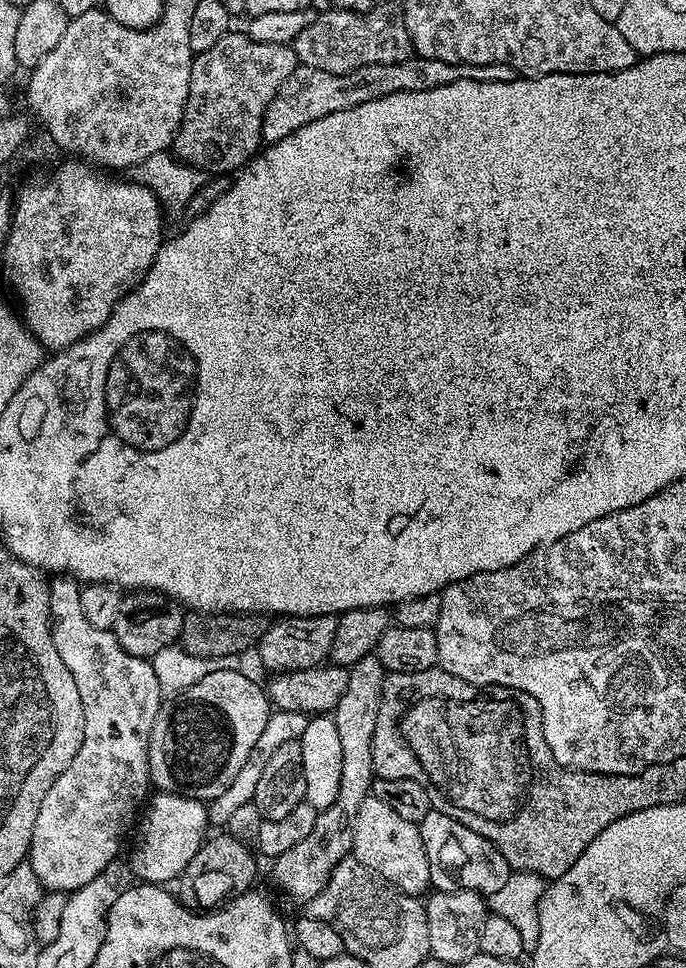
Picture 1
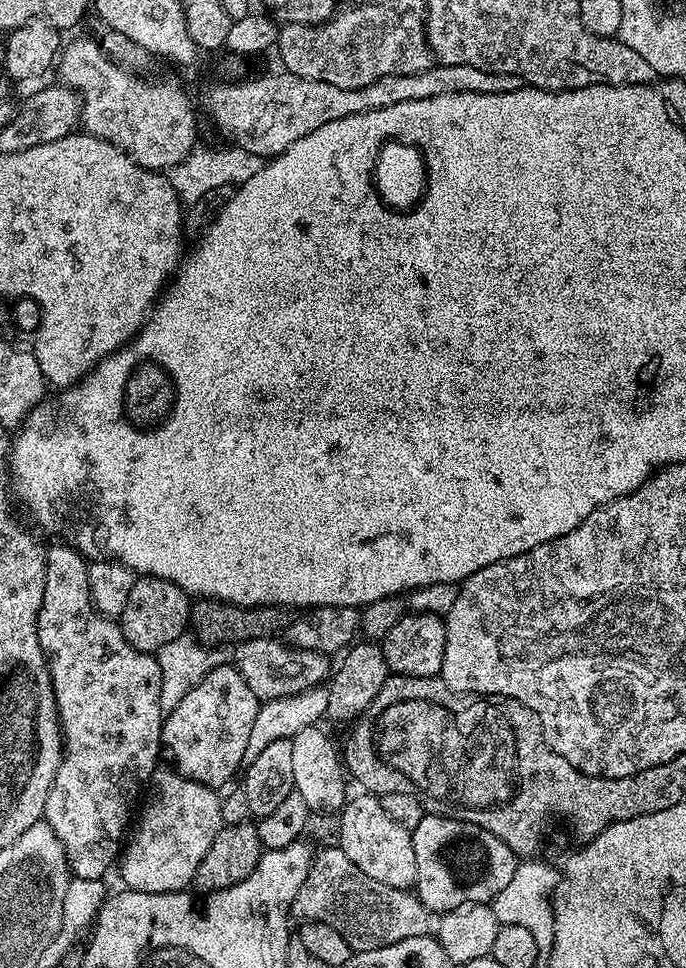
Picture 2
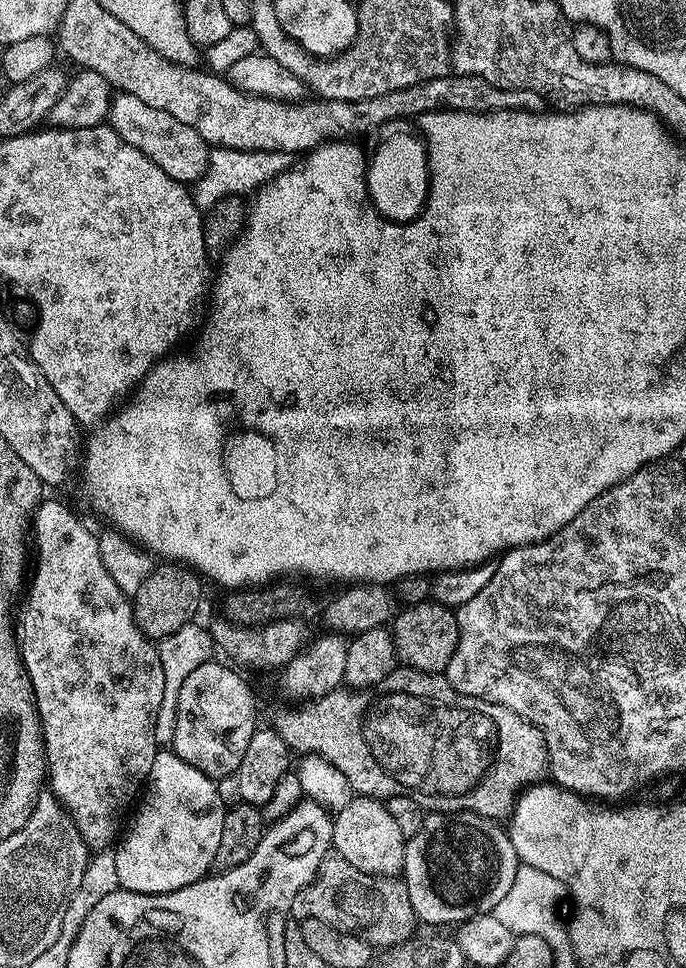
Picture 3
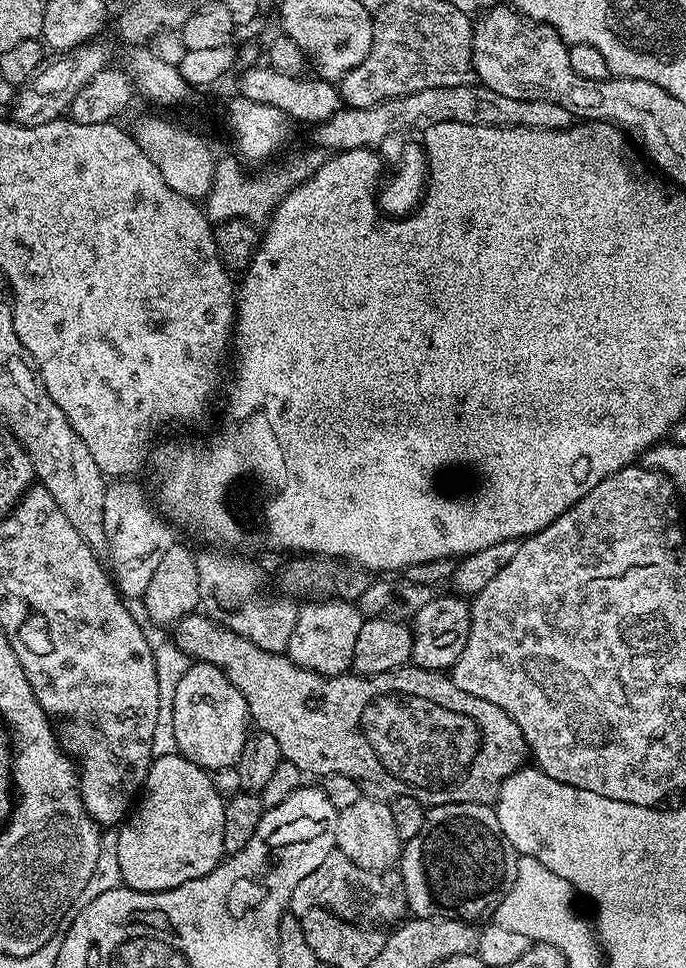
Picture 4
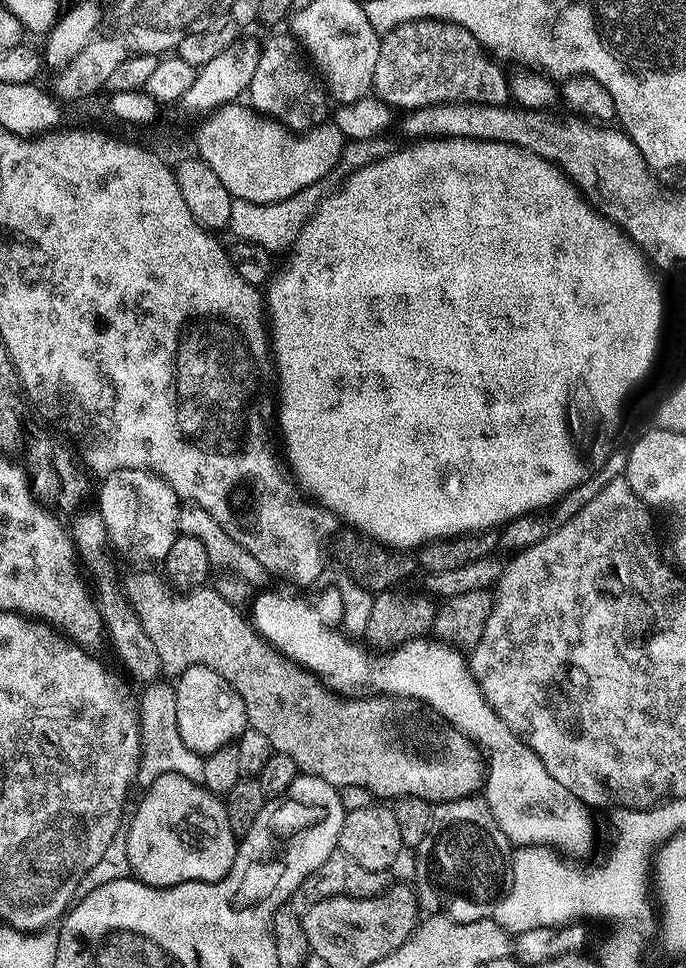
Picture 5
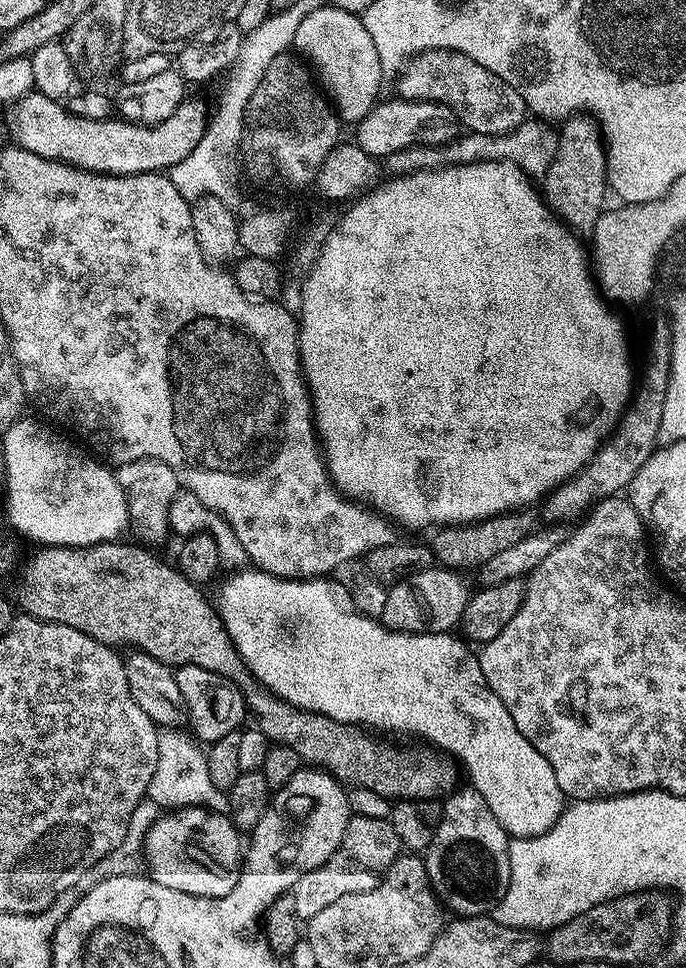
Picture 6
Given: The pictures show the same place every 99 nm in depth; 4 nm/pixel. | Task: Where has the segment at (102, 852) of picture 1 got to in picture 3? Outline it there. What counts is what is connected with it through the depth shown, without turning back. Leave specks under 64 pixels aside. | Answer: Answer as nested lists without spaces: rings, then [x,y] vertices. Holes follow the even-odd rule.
[[[45,499],[41,503],[40,507],[36,510],[36,515],[34,517],[34,560],[36,556],[36,577],[32,580],[32,585],[28,588],[28,597],[24,600],[24,609],[19,609],[18,612],[18,643],[20,646],[20,657],[24,663],[24,669],[28,671],[28,677],[32,683],[32,693],[36,699],[36,709],[40,715],[40,729],[44,732],[44,755],[46,757],[46,780],[50,785],[51,795],[55,796],[57,800],[60,801],[60,804],[64,809],[66,809],[69,816],[72,817],[73,822],[78,826],[78,830],[82,834],[82,838],[86,843],[88,843],[89,849],[92,850],[104,850],[109,847],[108,843],[117,836],[121,831],[120,823],[125,820],[129,815],[130,809],[133,807],[134,801],[137,799],[138,793],[145,787],[148,775],[150,774],[150,766],[154,766],[154,758],[156,757],[158,751],[158,745],[156,742],[156,715],[158,714],[158,706],[162,706],[162,690],[166,686],[166,674],[162,674],[162,662],[160,661],[160,649],[157,647],[153,641],[149,640],[148,637],[144,636],[138,626],[136,625],[136,619],[132,617],[132,601],[129,597],[124,596],[118,586],[114,586],[114,580],[110,578],[110,574],[106,574],[106,568],[102,566],[102,554],[98,554],[98,536],[94,531],[91,532],[66,505],[63,504],[60,500],[48,500]]]

